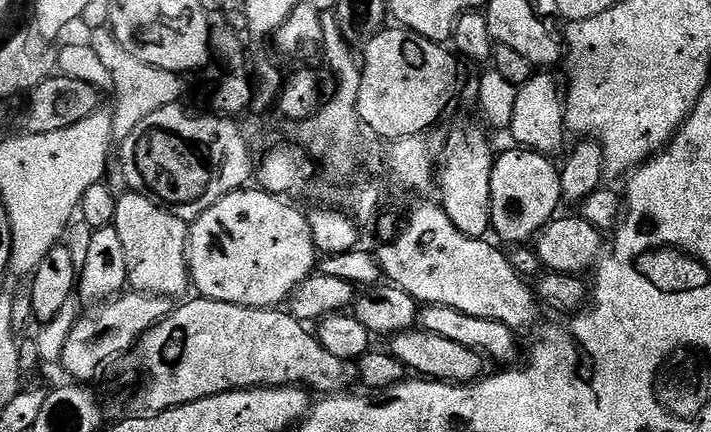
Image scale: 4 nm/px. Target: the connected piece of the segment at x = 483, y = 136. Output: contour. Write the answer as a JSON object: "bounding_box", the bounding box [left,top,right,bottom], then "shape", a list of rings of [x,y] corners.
{"bounding_box":[434,120,494,240],"shape":[[[464,120],[456,124],[448,132],[444,140],[444,149],[438,152],[438,167],[434,172],[434,184],[440,187],[438,203],[445,214],[466,234],[475,240],[485,239],[492,227],[492,211],[490,210],[490,174],[494,151],[488,141],[489,133],[483,127]]]}

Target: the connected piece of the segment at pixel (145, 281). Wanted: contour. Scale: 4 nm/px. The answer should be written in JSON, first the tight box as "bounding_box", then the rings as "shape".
{"bounding_box":[114,190,190,298],"shape":[[[131,190],[125,191],[125,196],[121,195],[116,201],[116,219],[114,227],[118,230],[118,238],[122,242],[122,251],[126,254],[126,266],[128,267],[128,284],[131,285],[135,291],[146,292],[150,296],[167,296],[169,298],[183,297],[184,291],[189,291],[190,277],[188,274],[188,229],[189,225],[185,221],[180,220],[174,214],[170,214],[166,210],[162,210],[162,206],[154,206],[154,202],[150,202],[150,198],[146,198],[142,194],[133,192]]]}

